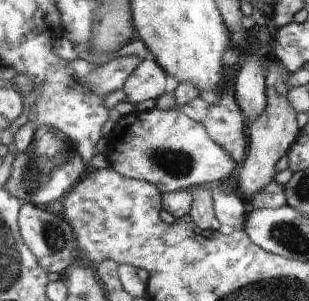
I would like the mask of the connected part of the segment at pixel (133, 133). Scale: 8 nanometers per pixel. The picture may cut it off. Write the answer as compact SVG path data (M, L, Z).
M155 107L145 112L136 111L122 116L116 122L116 126L112 128L107 141L108 147L105 155L111 169L116 170L125 178L154 184L162 194L183 189L191 190L196 186L202 186L202 184L224 180L230 176L237 166L236 162L218 144L215 144L213 139L210 139L202 124L184 116L178 109L164 111Z

